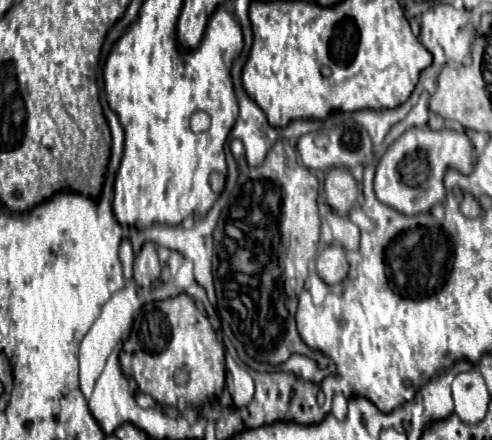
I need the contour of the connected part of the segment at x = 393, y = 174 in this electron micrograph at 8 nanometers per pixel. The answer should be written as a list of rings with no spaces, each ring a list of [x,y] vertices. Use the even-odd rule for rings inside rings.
[[[410,128],[406,130],[380,158],[374,178],[376,198],[392,206],[394,210],[414,216],[428,212],[434,204],[444,202],[444,174],[448,168],[460,174],[470,174],[474,168],[474,146],[464,132],[454,130],[430,130],[430,128]]]

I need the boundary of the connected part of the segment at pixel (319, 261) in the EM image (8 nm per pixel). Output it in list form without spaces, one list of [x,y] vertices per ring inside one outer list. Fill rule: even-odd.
[[[340,244],[324,246],[324,248],[318,252],[318,258],[316,258],[316,270],[318,270],[320,278],[322,278],[328,286],[342,282],[342,280],[346,278],[346,274],[348,274],[346,250],[344,250]]]

